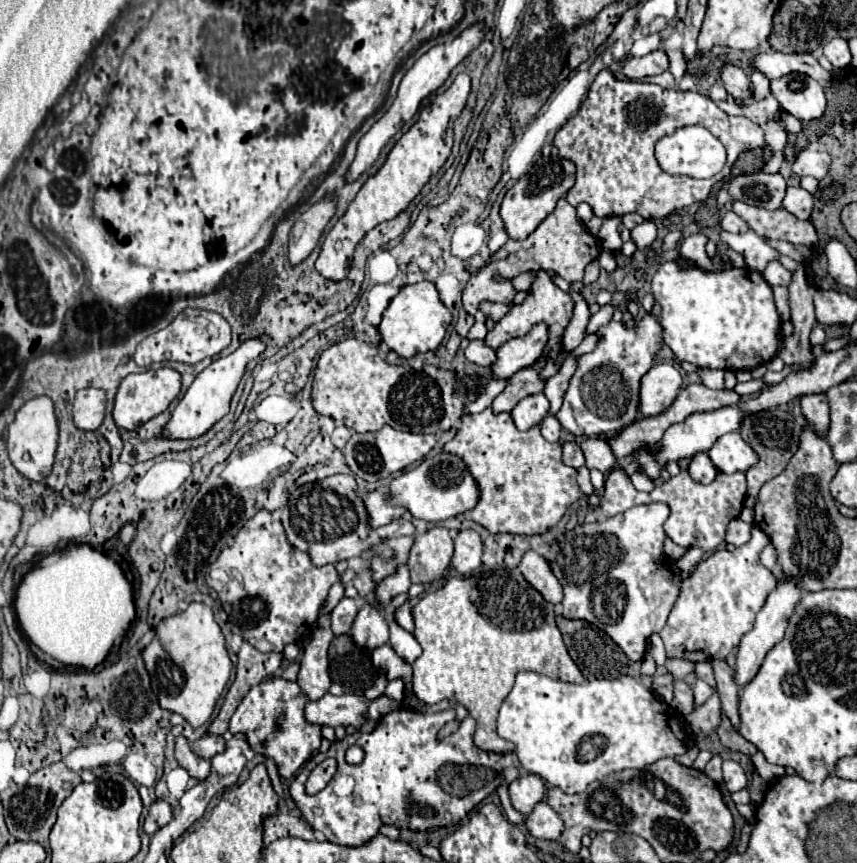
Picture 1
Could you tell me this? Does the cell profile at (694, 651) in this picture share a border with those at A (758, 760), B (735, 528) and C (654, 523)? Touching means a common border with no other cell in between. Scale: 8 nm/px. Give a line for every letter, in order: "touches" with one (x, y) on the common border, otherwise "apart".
A: apart
B: touches (745, 543)
C: touches (671, 608)

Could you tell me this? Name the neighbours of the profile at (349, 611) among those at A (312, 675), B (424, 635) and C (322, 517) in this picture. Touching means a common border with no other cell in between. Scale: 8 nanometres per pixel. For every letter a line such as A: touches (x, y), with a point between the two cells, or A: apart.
A: touches (330, 625)
B: apart
C: apart

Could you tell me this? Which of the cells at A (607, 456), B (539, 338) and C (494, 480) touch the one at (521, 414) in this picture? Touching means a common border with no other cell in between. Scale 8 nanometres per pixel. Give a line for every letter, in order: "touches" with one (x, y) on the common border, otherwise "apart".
A: apart
B: apart
C: touches (519, 428)

